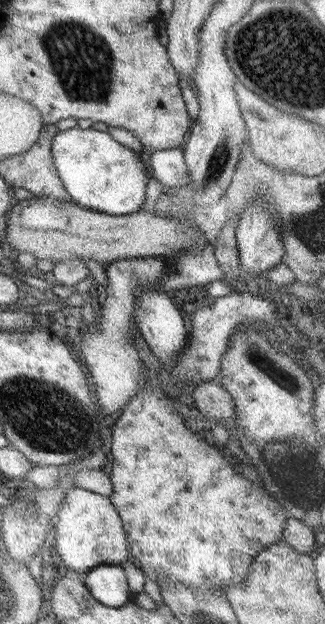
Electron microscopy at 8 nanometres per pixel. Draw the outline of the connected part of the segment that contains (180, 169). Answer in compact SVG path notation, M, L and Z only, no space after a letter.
M180 148L157 150L146 157L147 167L159 183L164 186L185 187L189 185L189 174Z

